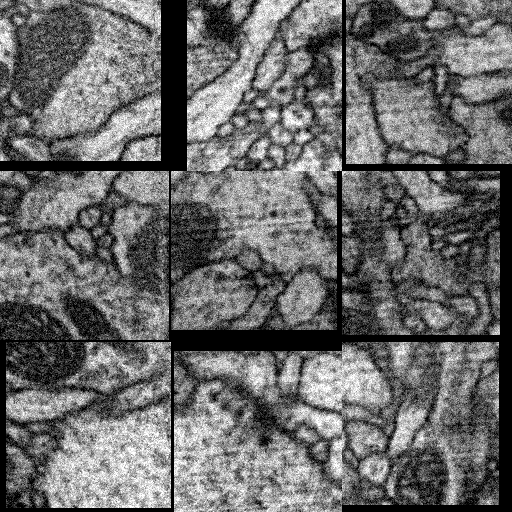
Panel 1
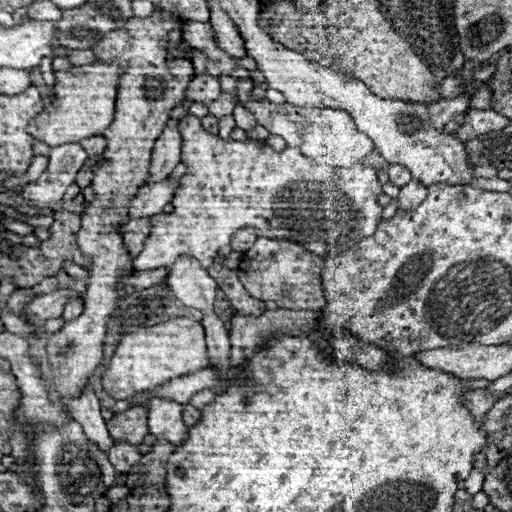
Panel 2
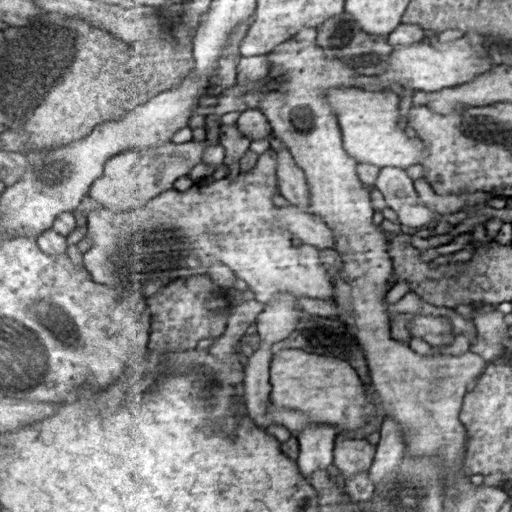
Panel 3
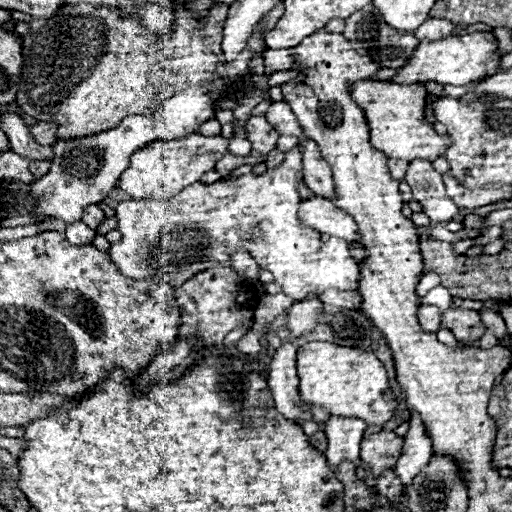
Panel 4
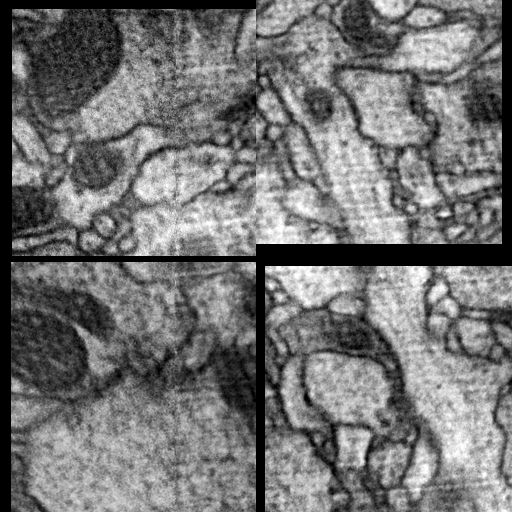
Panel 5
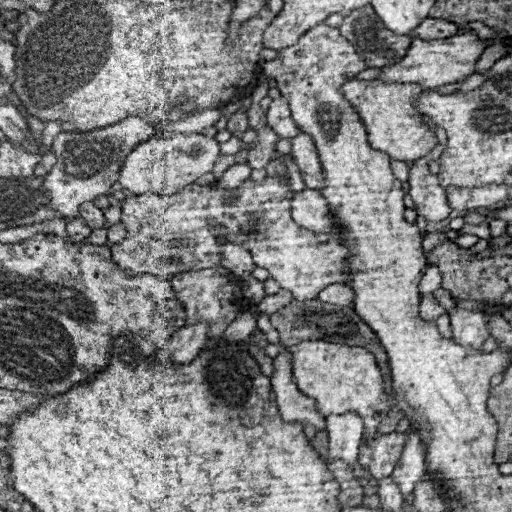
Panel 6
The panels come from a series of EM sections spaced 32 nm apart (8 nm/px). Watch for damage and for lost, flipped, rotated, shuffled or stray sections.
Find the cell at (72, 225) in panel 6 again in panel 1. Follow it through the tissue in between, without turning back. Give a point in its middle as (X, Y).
(80, 239)

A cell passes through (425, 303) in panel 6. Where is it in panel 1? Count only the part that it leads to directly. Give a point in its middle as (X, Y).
(414, 323)

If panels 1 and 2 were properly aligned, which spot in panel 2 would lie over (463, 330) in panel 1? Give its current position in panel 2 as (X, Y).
(25, 321)

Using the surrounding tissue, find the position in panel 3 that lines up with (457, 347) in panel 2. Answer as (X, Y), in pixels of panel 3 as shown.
(19, 400)

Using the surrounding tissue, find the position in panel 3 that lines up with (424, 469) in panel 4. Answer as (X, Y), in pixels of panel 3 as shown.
(396, 476)

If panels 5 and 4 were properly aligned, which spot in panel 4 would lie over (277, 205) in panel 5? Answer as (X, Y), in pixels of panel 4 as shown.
(288, 217)

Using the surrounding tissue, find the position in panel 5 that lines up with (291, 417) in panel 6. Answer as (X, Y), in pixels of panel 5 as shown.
(299, 427)

